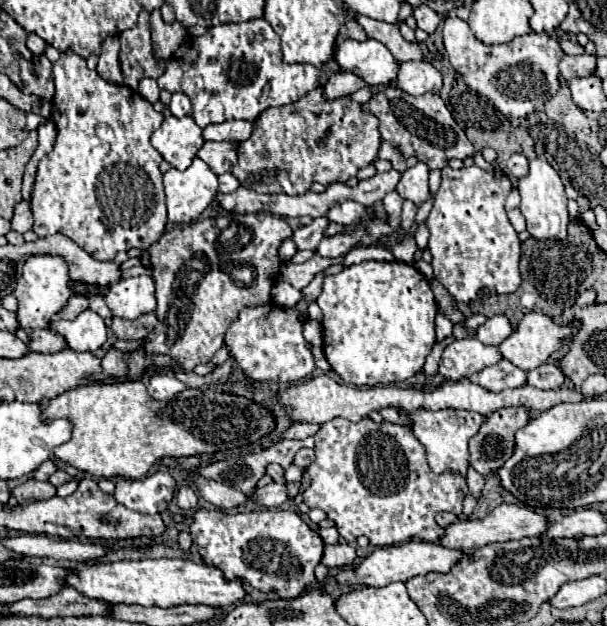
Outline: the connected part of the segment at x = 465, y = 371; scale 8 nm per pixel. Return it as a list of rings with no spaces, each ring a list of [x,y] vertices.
[[[473,337],[459,339],[445,347],[439,363],[439,375],[451,381],[461,381],[485,367],[499,363],[501,359],[503,355],[499,353],[499,347],[483,345]]]

